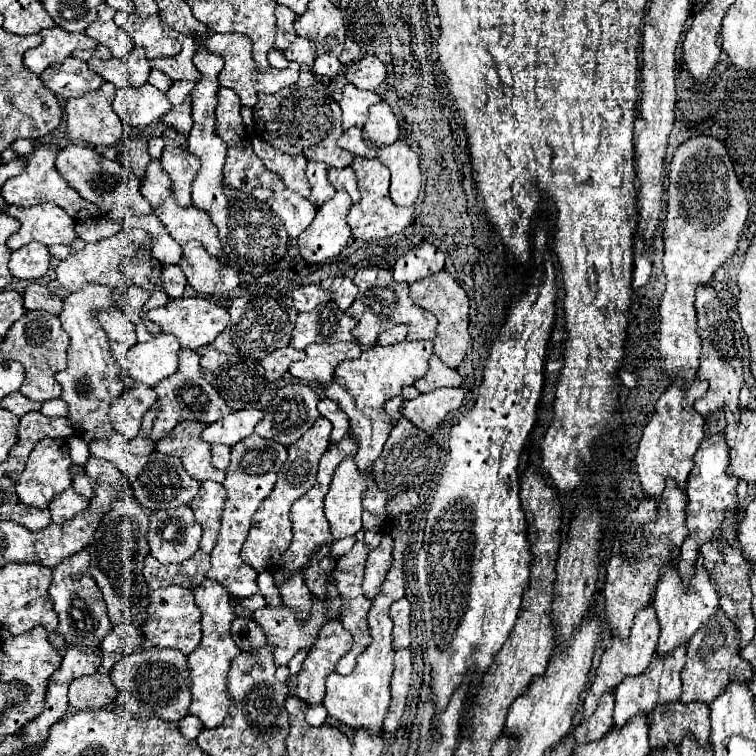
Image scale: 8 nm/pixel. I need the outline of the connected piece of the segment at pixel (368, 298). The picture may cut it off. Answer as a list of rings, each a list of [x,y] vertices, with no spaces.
[[[378,266],[360,268],[352,282],[360,288],[360,292],[358,292],[358,300],[354,300],[354,304],[346,310],[346,314],[356,320],[352,336],[360,344],[374,346],[378,334],[382,334],[384,330],[396,324],[408,324],[408,340],[434,340],[434,332],[436,332],[434,316],[412,304],[408,296],[408,284],[394,282],[388,268],[378,268]]]

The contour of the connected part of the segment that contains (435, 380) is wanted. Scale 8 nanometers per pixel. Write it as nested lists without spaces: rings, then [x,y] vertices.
[[[430,356],[430,364],[428,364],[428,372],[426,376],[418,378],[414,382],[414,386],[420,390],[420,392],[432,392],[436,388],[442,388],[442,386],[448,386],[448,388],[458,388],[462,384],[462,378],[456,370],[448,368],[438,356]]]

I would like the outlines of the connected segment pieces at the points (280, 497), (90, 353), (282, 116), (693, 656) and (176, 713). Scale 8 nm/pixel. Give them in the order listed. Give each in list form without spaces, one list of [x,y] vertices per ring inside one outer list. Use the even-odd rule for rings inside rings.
[[[320,416],[314,426],[302,436],[298,438],[294,444],[288,446],[288,458],[282,464],[280,472],[278,472],[278,480],[274,490],[270,492],[270,496],[266,496],[260,504],[260,508],[256,510],[256,514],[252,516],[252,528],[248,534],[248,540],[244,542],[240,556],[246,564],[250,564],[256,572],[264,572],[268,568],[272,568],[278,558],[282,556],[282,552],[290,546],[292,540],[292,528],[290,528],[290,506],[302,496],[306,494],[314,482],[316,482],[316,470],[318,470],[318,462],[322,458],[322,454],[326,452],[328,444],[330,444],[330,432],[332,432],[332,424],[330,420],[326,420],[324,416]]]
[[[88,284],[82,292],[74,292],[64,300],[64,310],[60,316],[62,328],[70,334],[68,346],[68,368],[64,372],[56,372],[54,378],[62,386],[62,400],[68,404],[68,416],[74,424],[76,436],[84,442],[112,436],[114,430],[108,424],[108,408],[122,394],[122,390],[130,384],[120,378],[120,368],[116,360],[110,356],[110,344],[106,340],[106,332],[96,320],[96,312],[104,308],[112,308],[110,288],[102,288],[100,284]]]
[[[302,66],[298,84],[294,84],[290,88],[282,88],[282,92],[276,92],[276,94],[260,94],[258,96],[258,104],[254,106],[254,130],[256,130],[256,136],[260,140],[266,140],[270,146],[274,146],[276,150],[280,150],[284,154],[302,154],[302,156],[306,156],[308,162],[324,162],[326,166],[346,168],[352,164],[354,154],[338,148],[338,144],[336,144],[338,136],[342,136],[340,114],[342,112],[332,98],[330,82],[326,78],[316,76],[310,70],[310,66]]]
[[[718,606],[716,614],[690,638],[686,666],[682,668],[682,696],[680,696],[682,704],[688,704],[692,700],[710,704],[732,680],[742,680],[742,682],[750,680],[752,666],[740,656],[738,642],[740,642],[740,632],[736,624]]]
[[[148,648],[130,656],[124,656],[112,668],[112,682],[118,692],[116,706],[128,708],[138,716],[158,716],[168,722],[178,722],[186,716],[186,706],[190,706],[190,680],[186,672],[186,656],[176,650]]]

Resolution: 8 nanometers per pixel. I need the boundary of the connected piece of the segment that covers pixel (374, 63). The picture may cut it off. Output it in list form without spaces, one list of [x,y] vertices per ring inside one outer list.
[[[370,54],[350,64],[344,72],[346,80],[360,90],[376,90],[386,78],[386,66],[378,60],[378,56]]]

